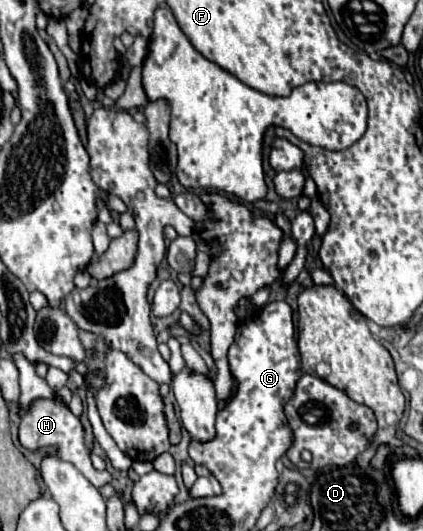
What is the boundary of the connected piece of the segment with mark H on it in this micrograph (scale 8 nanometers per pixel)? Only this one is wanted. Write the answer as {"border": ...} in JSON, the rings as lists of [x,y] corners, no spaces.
{"border":[[[39,399],[33,403],[31,411],[21,419],[19,441],[27,449],[53,449],[63,461],[73,463],[89,479],[89,483],[97,489],[113,481],[109,471],[95,471],[93,469],[89,453],[87,453],[85,443],[83,443],[83,427],[81,427],[79,419],[65,405],[61,405],[57,399],[47,399],[47,401]]]}

